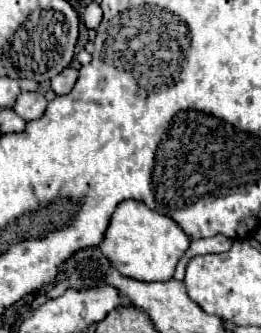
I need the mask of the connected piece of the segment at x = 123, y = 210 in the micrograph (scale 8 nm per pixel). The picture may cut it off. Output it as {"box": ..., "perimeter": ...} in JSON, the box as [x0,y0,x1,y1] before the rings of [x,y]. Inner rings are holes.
{"box":[100,200,190,282],"perimeter":[[[124,200],[112,214],[104,242],[100,244],[102,254],[120,270],[122,276],[144,280],[144,282],[166,282],[174,276],[176,264],[188,250],[190,238],[184,230],[168,216],[150,210],[144,202]]]}

